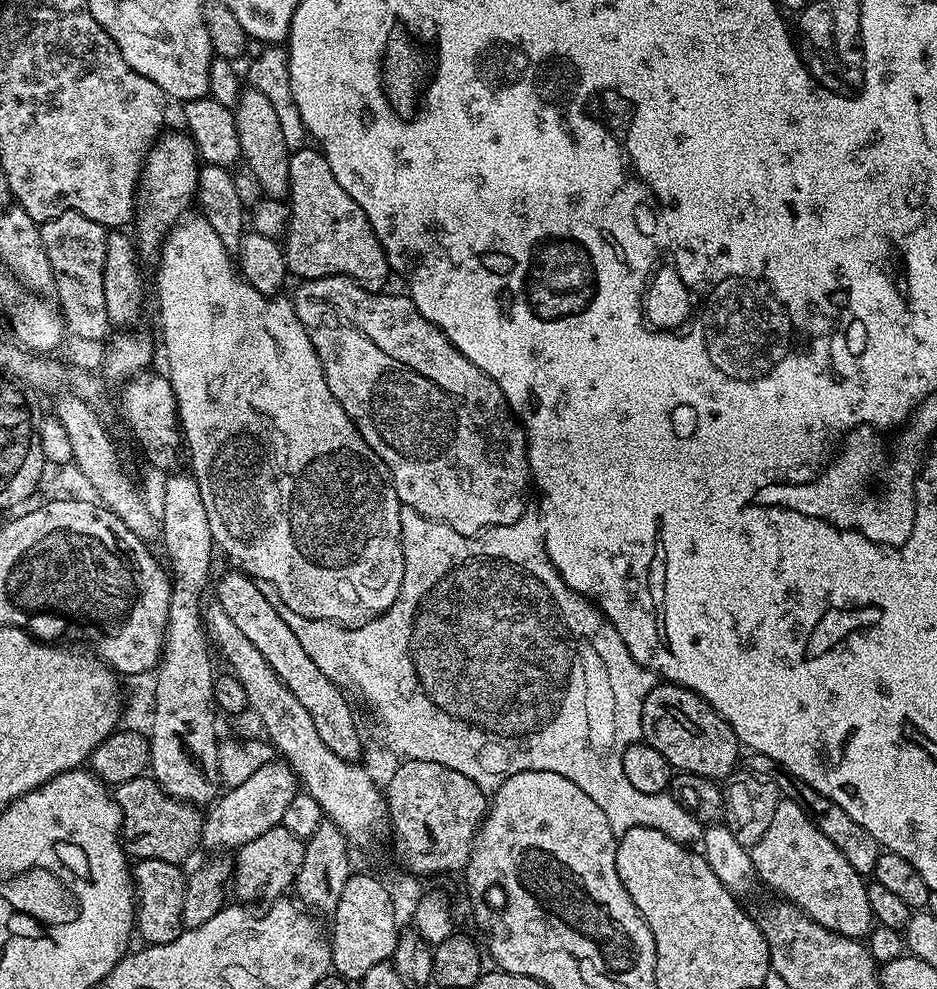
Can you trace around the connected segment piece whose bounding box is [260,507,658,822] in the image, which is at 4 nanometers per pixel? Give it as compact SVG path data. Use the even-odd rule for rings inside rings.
M401 507L400 544L404 547L404 577L402 578L402 586L400 587L398 598L384 611L383 616L376 616L373 620L367 620L367 622L359 626L341 626L332 623L331 620L311 620L302 614L294 614L294 610L290 610L290 606L286 606L286 602L282 602L282 598L275 586L261 583L260 589L262 594L266 594L270 606L274 606L274 610L278 610L278 618L282 618L282 622L286 622L286 626L290 626L290 630L294 630L294 635L298 637L298 642L302 642L302 650L306 650L306 654L310 654L310 658L316 663L318 670L322 670L326 675L336 678L339 677L338 674L341 668L344 671L345 678L364 695L365 702L372 707L372 712L376 715L377 722L380 723L380 736L384 739L385 746L390 751L397 752L400 758L404 760L438 762L438 766L450 766L450 770L458 770L458 774L466 774L466 778L470 778L470 782L474 782L479 788L485 790L495 790L500 787L502 782L506 782L506 778L510 778L514 774L529 772L530 770L546 770L554 774L562 774L562 778L570 778L570 782L574 786L578 786L578 790L586 790L586 794L590 794L590 798L594 798L594 802L598 802L598 806L602 806L602 814L606 814L606 822L612 820L612 816L616 816L616 820L620 820L620 816L628 816L628 800L624 800L624 796L620 796L620 792L632 792L632 786L628 788L630 781L626 778L626 773L623 770L623 755L626 754L628 747L637 743L644 735L642 730L642 706L646 702L650 690L656 687L658 677L655 672L651 672L650 669L641 666L630 654L630 650L626 650L626 642L622 642L618 630L614 630L614 626L604 617L604 613L587 596L578 595L560 577L558 570L552 565L548 557L548 552L544 549L544 525L541 517L539 515L531 516L531 514L525 514L518 518L518 522L513 524L498 526L497 528L487 528L479 536L463 536L454 530L450 530L450 526L439 524L437 520L431 520L422 514L418 514L418 510Z

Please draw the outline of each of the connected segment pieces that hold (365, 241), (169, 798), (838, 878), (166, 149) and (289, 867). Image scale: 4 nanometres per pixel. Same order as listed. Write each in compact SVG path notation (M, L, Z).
M315 147L295 149L290 158L290 186L287 199L292 213L288 231L282 240L287 271L301 281L327 276L347 276L367 292L383 293L388 284L388 259L370 226L370 218L342 190L330 162Z
M151 775L130 778L115 785L114 799L120 808L120 834L124 851L129 857L183 865L184 859L195 848L201 847L205 819L201 809L164 792Z
M782 798L778 802L778 810L774 810L774 819L770 821L770 826L766 829L766 834L762 834L762 838L758 838L758 842L751 848L752 862L755 868L755 875L758 877L759 883L769 884L774 891L777 892L777 897L783 898L789 904L795 904L804 915L815 921L816 924L821 924L826 930L837 932L839 936L851 936L853 938L867 937L868 933L874 927L874 917L870 910L870 898L868 897L868 884L865 877L854 870L854 866L850 866L850 862L846 862L846 857L842 854L842 850L838 850L838 846L834 846L834 842L830 842L830 838L826 838L826 834L822 834L822 830L818 830L818 826L805 814L801 804L795 804L793 800Z
M183 131L172 132L161 135L156 143L148 149L144 166L138 181L138 203L134 213L134 240L138 245L139 251L148 256L155 257L159 253L160 245L163 244L165 236L180 223L184 212L195 201L196 187L198 186L198 174L200 173L200 164L196 154L196 146L192 143L191 136Z
M278 825L258 838L246 843L239 849L238 858L233 869L232 890L242 899L239 901L251 904L256 900L279 899L283 892L295 883L296 874L301 868L304 857L305 841L299 836L292 836L290 830Z

